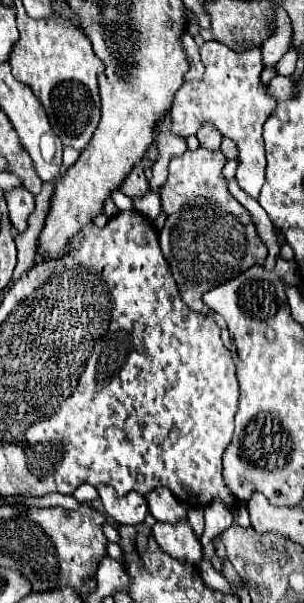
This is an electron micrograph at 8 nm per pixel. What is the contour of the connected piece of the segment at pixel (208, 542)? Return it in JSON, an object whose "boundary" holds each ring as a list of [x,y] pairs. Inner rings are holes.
{"boundary":[[[215,500],[212,502],[212,506],[204,507],[204,519],[204,534],[202,534],[200,542],[204,548],[204,558],[212,560],[214,552],[216,552],[214,538],[220,536],[226,528],[230,528],[234,518],[231,511],[220,500]]]}

